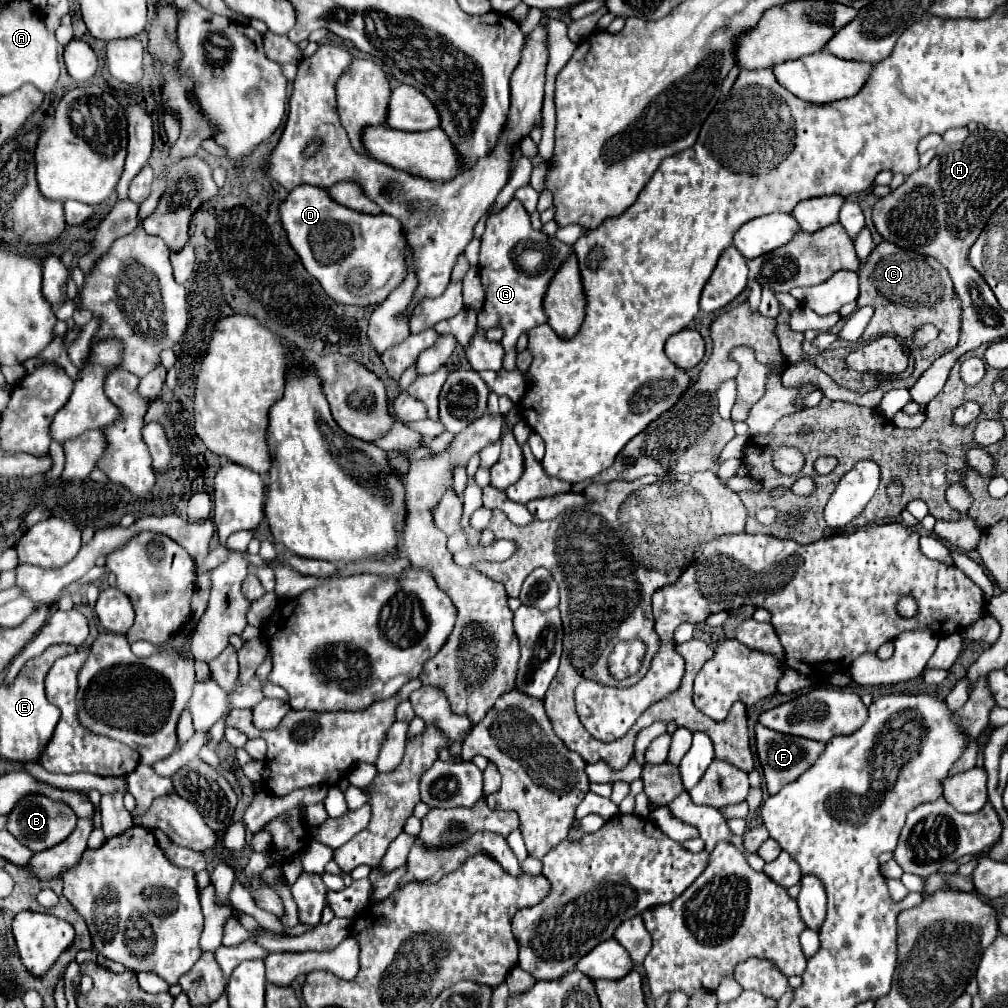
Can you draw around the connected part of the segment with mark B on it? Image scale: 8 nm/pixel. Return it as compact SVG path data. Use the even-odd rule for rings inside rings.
M41 796L23 798L9 814L9 832L31 852L41 852L57 846L59 842L69 838L75 826L77 826L77 816L73 814L73 810L69 810L69 806L63 806L61 802L53 802L51 798L41 798Z

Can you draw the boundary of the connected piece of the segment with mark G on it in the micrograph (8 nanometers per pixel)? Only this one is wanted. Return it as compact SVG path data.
M511 200L499 214L493 214L487 218L487 228L485 234L481 236L481 254L479 254L479 276L483 282L483 290L485 290L485 306L483 310L477 314L477 324L483 330L491 330L491 328L501 328L503 330L503 348L507 352L505 356L505 370L513 370L515 368L515 342L523 332L529 332L531 328L547 322L547 316L541 308L543 302L543 294L547 290L549 280L553 278L557 266L573 252L571 246L559 242L557 238L549 238L539 230L531 228L529 222L529 214L525 212L523 204L519 200Z

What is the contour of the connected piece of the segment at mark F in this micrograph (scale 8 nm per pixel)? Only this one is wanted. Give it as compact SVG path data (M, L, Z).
M761 724L755 726L755 748L757 748L757 756L765 774L765 782L767 782L767 792L769 794L777 794L785 784L797 780L797 776L801 776L821 754L821 750L825 748L823 742L815 742L815 740L805 740L799 736L785 736L781 732L769 730Z

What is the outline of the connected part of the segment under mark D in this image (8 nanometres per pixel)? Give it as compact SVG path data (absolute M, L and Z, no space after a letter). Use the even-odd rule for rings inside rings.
M301 184L279 204L281 226L305 270L319 280L339 304L381 304L407 276L405 236L401 222L389 214L361 214L333 202L327 190Z

